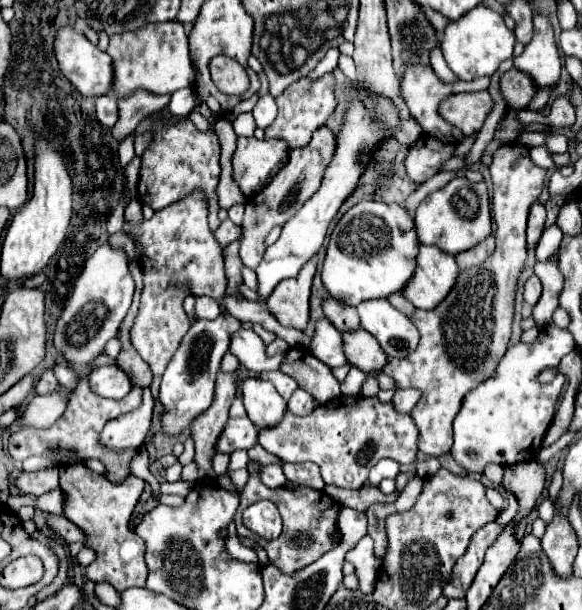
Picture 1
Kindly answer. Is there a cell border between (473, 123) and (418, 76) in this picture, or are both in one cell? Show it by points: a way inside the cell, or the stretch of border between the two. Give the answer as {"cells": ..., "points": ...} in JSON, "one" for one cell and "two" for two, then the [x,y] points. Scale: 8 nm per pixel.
{"cells":"two","points":[[465,136],[457,127],[448,123],[440,115],[440,105],[450,95],[488,90]]}

